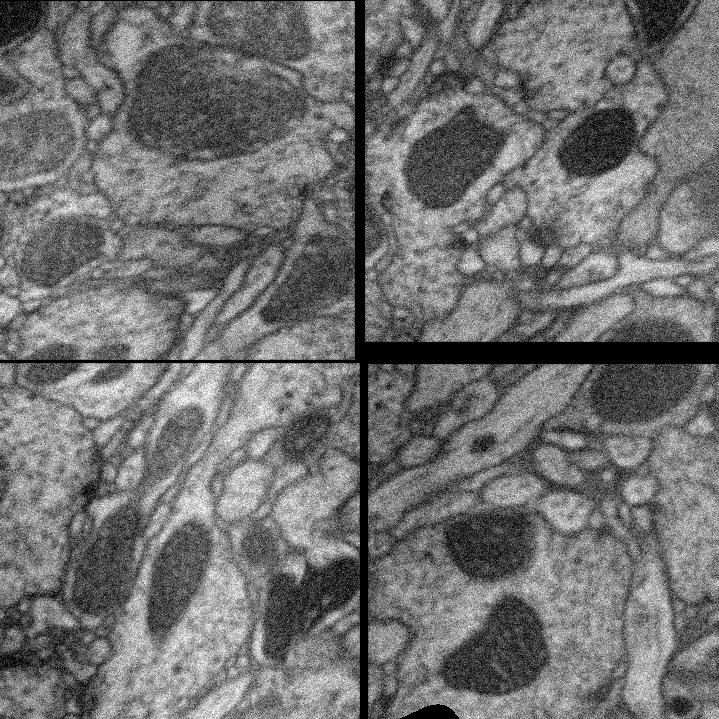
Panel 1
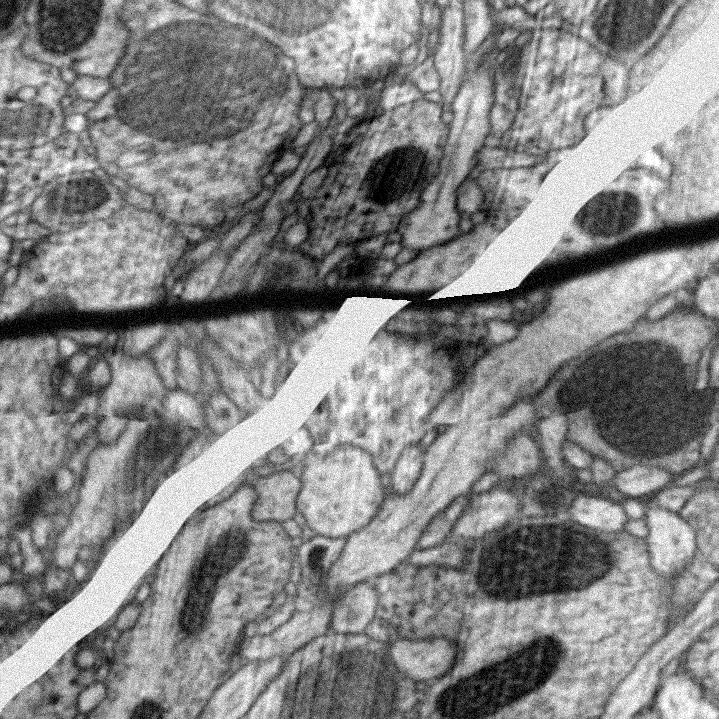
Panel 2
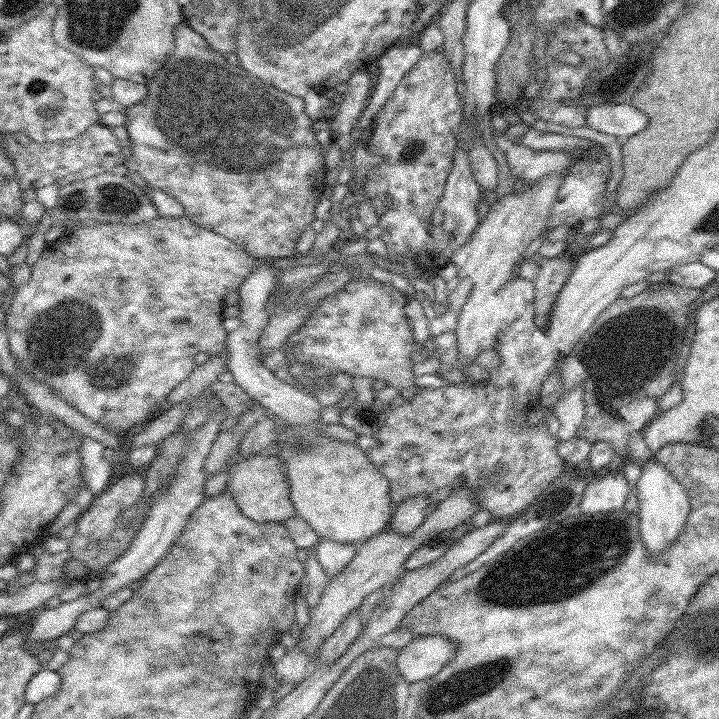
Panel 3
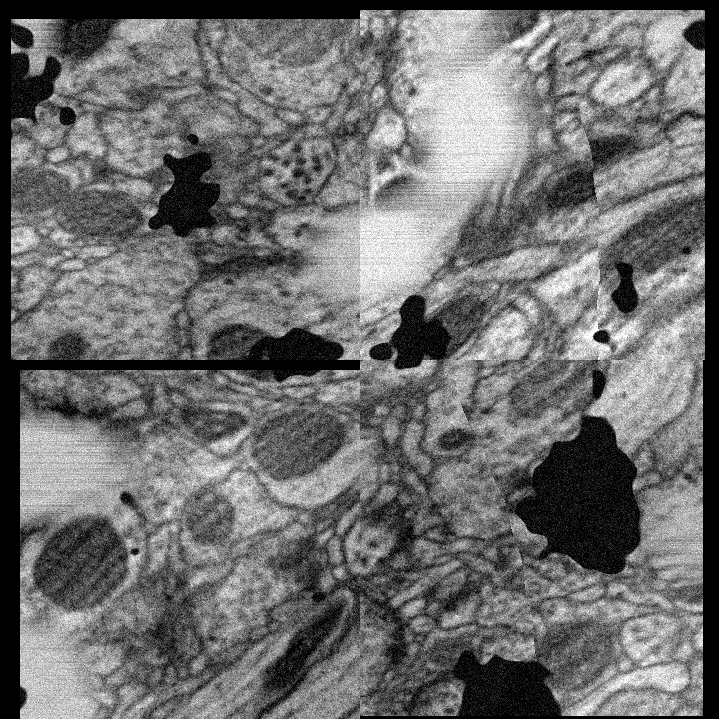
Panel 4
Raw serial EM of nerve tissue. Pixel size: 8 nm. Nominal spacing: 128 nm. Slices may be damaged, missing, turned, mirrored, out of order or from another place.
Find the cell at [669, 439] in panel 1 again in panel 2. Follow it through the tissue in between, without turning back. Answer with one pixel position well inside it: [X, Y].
[596, 594]

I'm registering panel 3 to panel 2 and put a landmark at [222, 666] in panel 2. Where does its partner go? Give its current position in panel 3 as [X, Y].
[249, 699]

